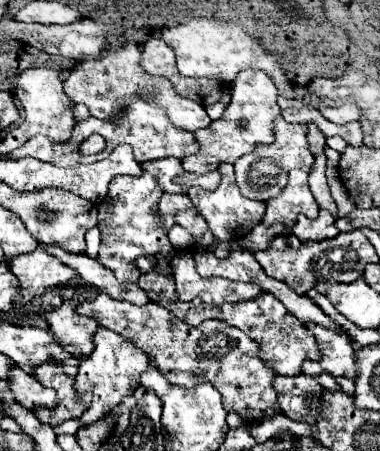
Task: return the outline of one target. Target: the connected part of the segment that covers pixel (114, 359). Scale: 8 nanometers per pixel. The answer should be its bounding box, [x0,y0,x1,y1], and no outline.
[74,326,148,426]

